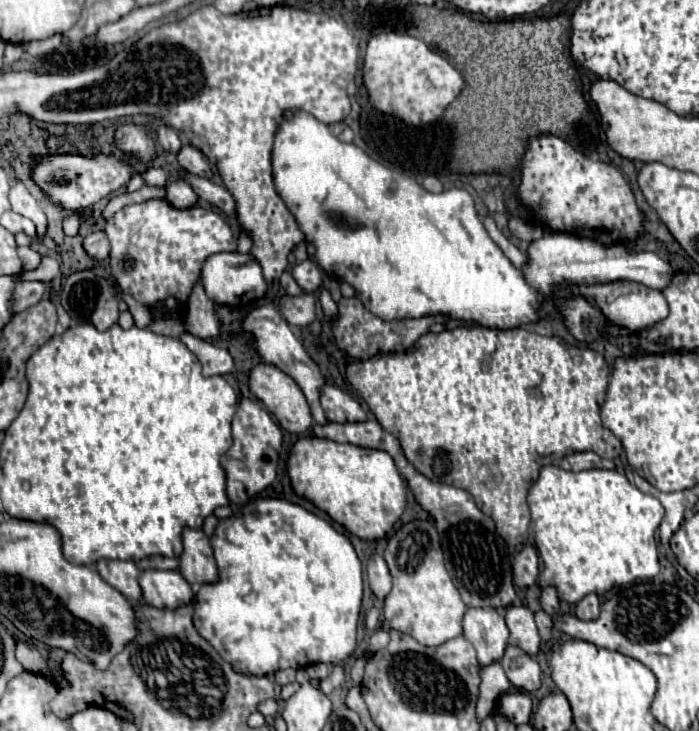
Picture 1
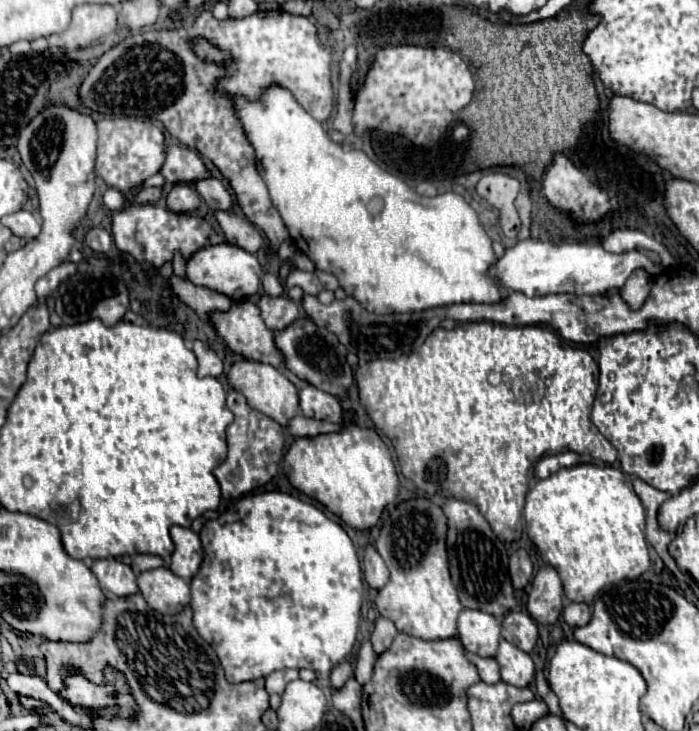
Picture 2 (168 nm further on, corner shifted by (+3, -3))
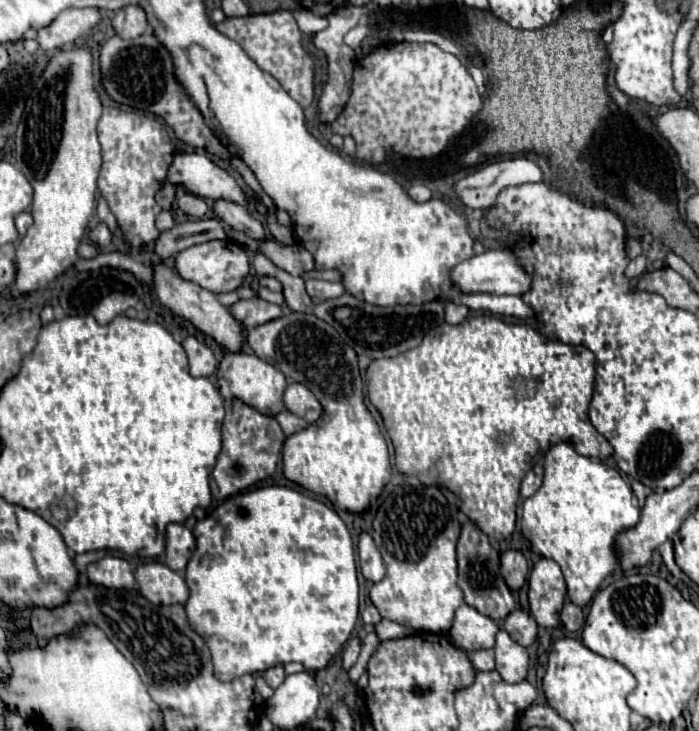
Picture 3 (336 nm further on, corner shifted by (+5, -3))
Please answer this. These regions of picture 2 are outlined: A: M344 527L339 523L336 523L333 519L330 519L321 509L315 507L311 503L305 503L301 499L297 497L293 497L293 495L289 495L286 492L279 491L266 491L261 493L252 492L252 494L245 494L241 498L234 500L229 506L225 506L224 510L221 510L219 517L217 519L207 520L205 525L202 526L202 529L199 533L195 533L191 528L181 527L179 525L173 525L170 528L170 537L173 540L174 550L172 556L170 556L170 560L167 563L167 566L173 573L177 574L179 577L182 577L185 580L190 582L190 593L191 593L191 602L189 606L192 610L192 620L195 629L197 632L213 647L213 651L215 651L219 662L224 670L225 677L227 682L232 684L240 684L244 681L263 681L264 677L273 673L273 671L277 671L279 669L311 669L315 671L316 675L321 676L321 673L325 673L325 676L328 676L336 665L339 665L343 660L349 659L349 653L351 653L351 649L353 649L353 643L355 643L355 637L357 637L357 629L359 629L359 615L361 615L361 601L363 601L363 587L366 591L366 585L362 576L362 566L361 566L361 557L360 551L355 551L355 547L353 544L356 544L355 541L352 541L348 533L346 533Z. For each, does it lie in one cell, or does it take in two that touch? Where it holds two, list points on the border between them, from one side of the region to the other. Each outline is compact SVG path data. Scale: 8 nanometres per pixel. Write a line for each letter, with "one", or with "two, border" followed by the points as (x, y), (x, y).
A: two, border (198, 533), (202, 557), (200, 565), (189, 581)

